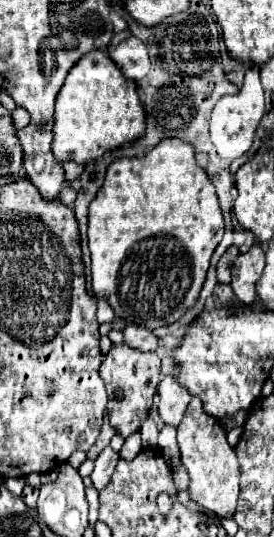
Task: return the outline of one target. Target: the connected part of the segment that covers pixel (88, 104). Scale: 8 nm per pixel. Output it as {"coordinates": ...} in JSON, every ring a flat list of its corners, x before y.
{"coordinates":[[89,52,67,74,55,102,53,156,59,162,93,162,107,150,145,134,145,114,137,96,137,84,125,78,105,52]]}

